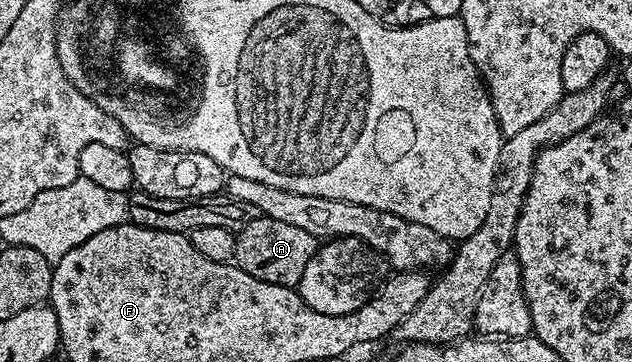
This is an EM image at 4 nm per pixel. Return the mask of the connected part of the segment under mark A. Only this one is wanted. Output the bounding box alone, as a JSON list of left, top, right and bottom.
[234,216,320,287]

